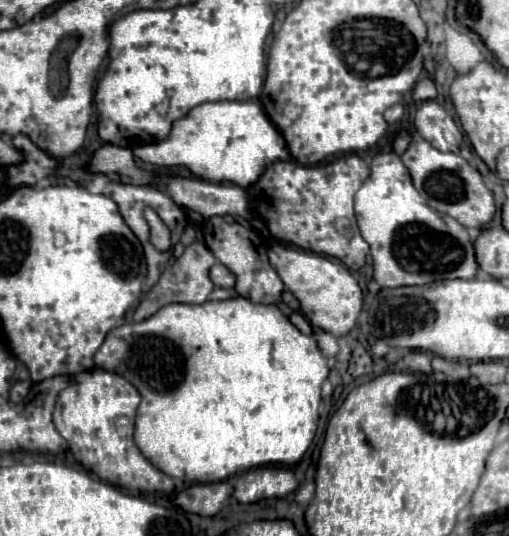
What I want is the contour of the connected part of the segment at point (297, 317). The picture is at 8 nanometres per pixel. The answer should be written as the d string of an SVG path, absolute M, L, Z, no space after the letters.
M293 312L291 314L291 322L303 332L303 334L307 334L307 336L313 336L313 328L311 328L311 324L303 318L303 314L301 312Z

